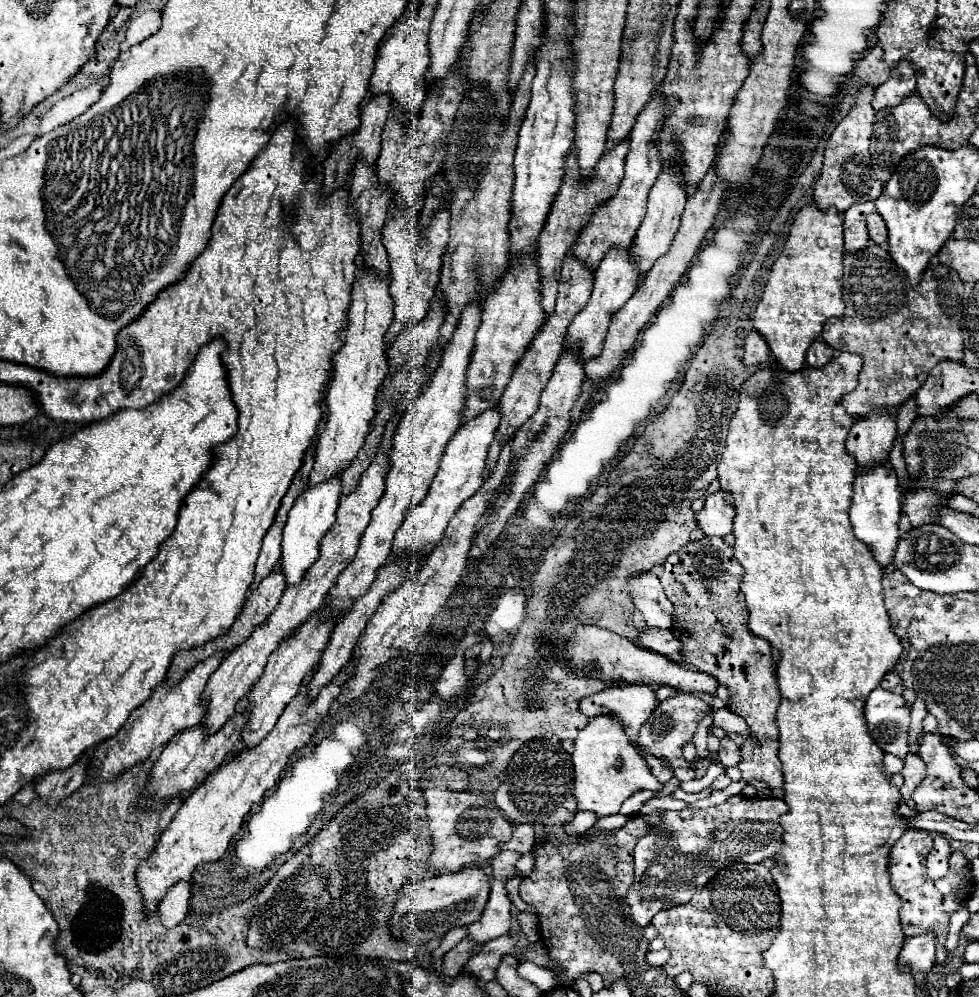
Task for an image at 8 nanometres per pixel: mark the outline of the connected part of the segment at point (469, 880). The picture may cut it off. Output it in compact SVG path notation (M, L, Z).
M464 868L456 874L438 874L426 880L410 882L400 888L394 904L394 912L388 920L392 936L400 942L430 942L442 938L452 928L470 926L478 922L488 902L490 882L482 868Z

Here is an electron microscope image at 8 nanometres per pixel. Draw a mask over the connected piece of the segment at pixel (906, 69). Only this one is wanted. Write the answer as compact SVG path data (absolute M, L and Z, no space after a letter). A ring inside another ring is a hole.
M900 60L890 70L890 78L876 88L874 98L872 98L872 106L874 106L874 110L892 108L894 104L900 104L900 100L904 96L912 94L914 90L916 90L916 80L910 70L910 64L908 64L908 60Z

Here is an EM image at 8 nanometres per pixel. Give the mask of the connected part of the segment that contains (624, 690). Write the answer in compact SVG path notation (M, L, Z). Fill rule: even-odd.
M622 684L622 686L608 686L592 696L580 700L580 712L588 718L600 714L612 714L620 718L626 728L626 734L632 742L638 738L642 724L648 720L650 712L656 708L654 690L650 686L638 684Z

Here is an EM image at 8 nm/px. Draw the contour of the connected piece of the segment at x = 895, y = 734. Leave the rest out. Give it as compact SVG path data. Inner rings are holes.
M876 688L870 692L864 708L864 718L872 740L890 754L906 758L908 754L908 724L910 710L900 694Z

